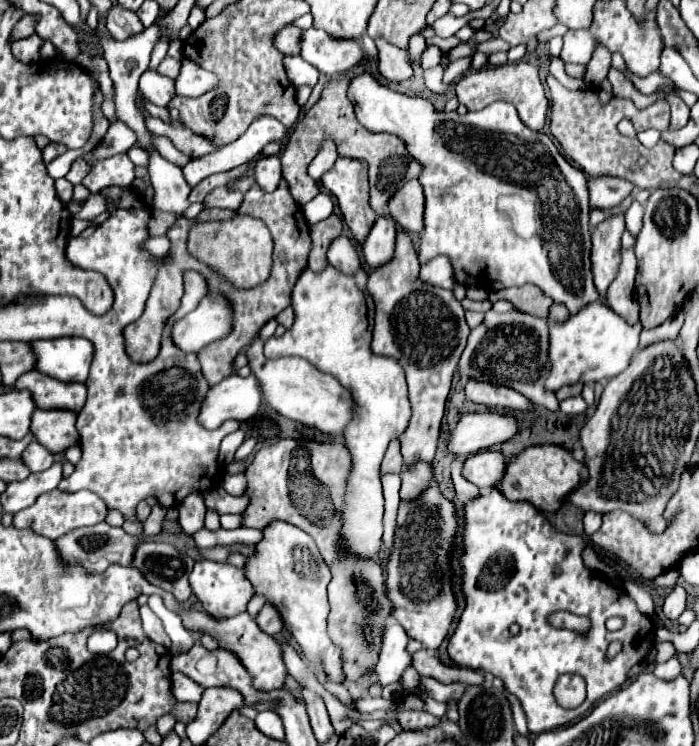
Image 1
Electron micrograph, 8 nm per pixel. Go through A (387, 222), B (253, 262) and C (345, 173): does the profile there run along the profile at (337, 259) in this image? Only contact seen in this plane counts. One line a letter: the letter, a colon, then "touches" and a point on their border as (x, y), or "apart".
A: touches (360, 256)
B: apart
C: touches (352, 239)

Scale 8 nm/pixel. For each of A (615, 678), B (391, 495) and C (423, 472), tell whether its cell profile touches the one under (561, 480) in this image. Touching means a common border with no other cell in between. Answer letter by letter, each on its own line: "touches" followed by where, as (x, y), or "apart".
A: touches (519, 501)
B: apart
C: apart

